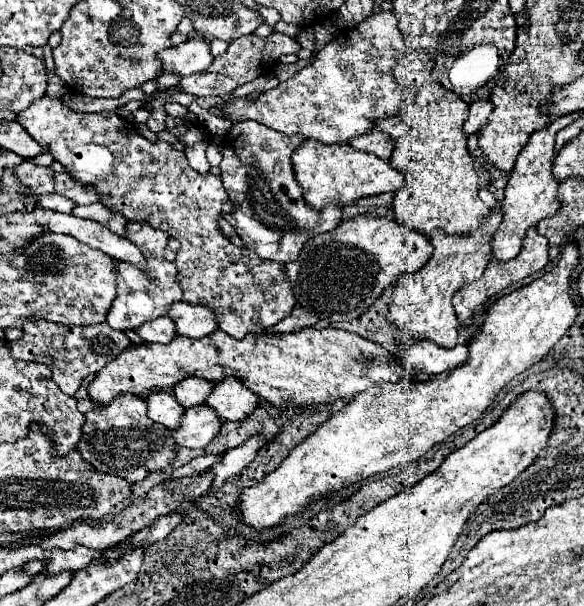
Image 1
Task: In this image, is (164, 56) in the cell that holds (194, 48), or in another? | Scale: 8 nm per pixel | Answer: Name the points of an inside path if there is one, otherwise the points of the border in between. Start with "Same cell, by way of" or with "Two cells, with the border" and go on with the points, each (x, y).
Same cell, by way of (172, 56)

